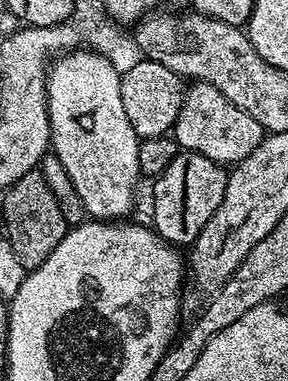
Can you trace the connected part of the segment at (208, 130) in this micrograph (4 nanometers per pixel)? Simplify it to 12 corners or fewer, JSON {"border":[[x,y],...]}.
{"border":[[193,82],[171,135],[222,166],[267,133],[215,86]]}

